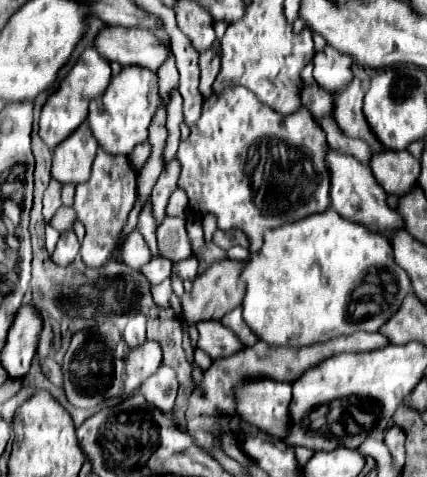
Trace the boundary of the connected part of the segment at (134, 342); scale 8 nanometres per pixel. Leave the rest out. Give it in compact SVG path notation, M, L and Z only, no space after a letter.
M137 312L129 318L129 324L125 326L123 336L131 348L139 346L145 340L145 316L141 312Z

